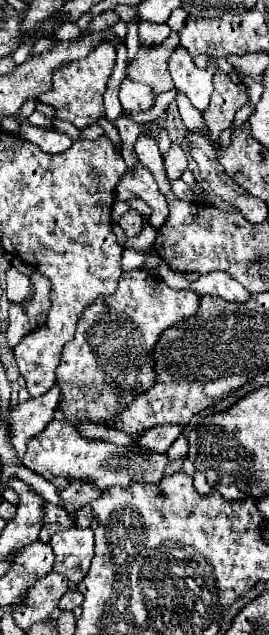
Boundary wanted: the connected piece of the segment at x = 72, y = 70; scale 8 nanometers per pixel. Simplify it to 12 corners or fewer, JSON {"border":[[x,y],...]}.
{"border":[[116,48],[62,66],[38,100],[84,130],[104,116]]}

